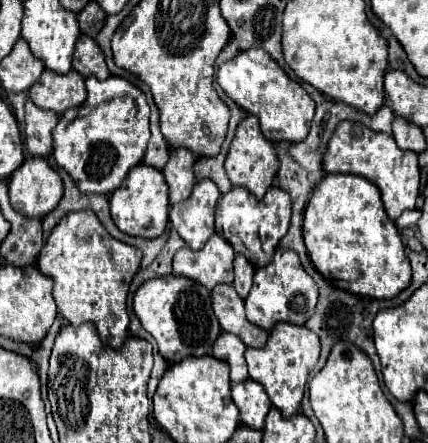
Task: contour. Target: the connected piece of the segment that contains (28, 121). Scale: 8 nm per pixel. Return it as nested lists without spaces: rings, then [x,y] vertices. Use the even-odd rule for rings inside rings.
[[[32,101],[26,103],[24,144],[34,157],[46,157],[52,153],[52,129],[58,121],[58,115],[46,109],[38,109]]]

